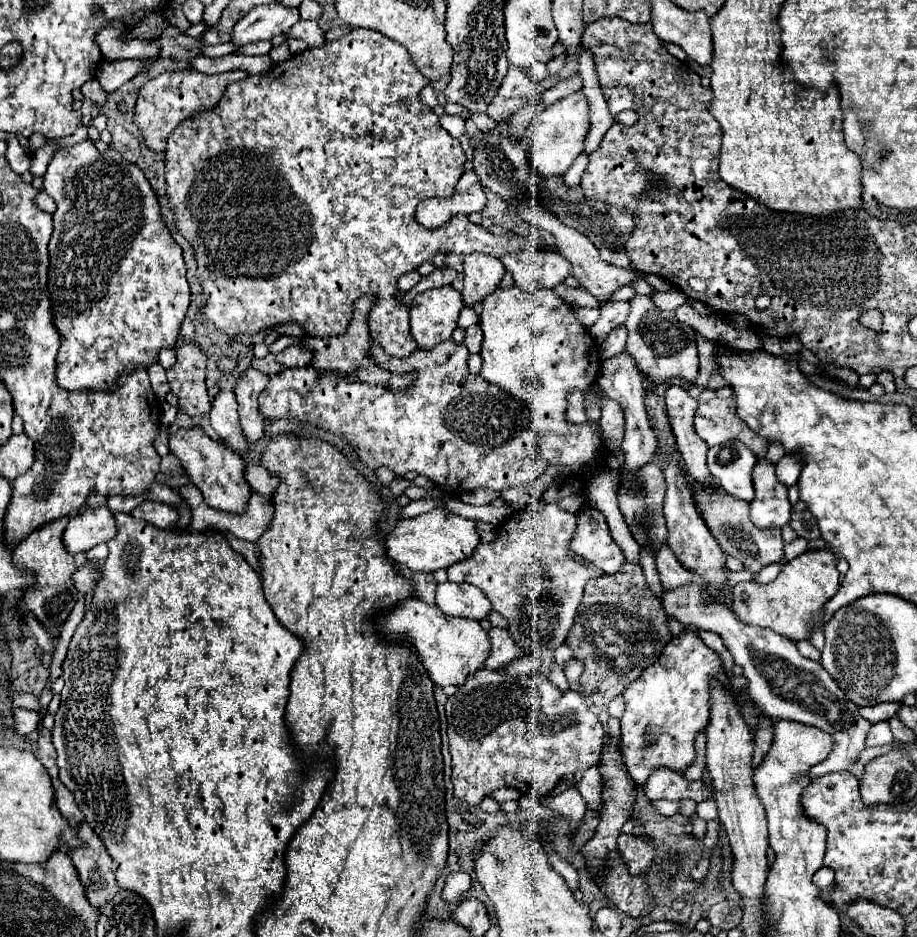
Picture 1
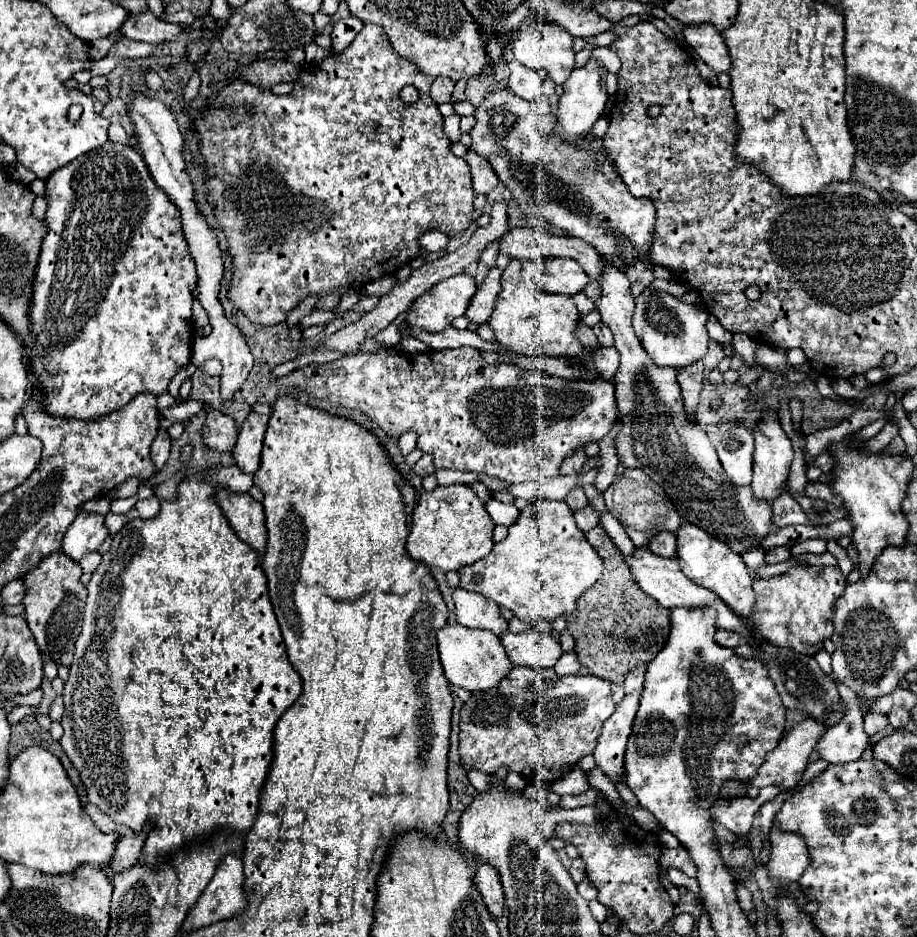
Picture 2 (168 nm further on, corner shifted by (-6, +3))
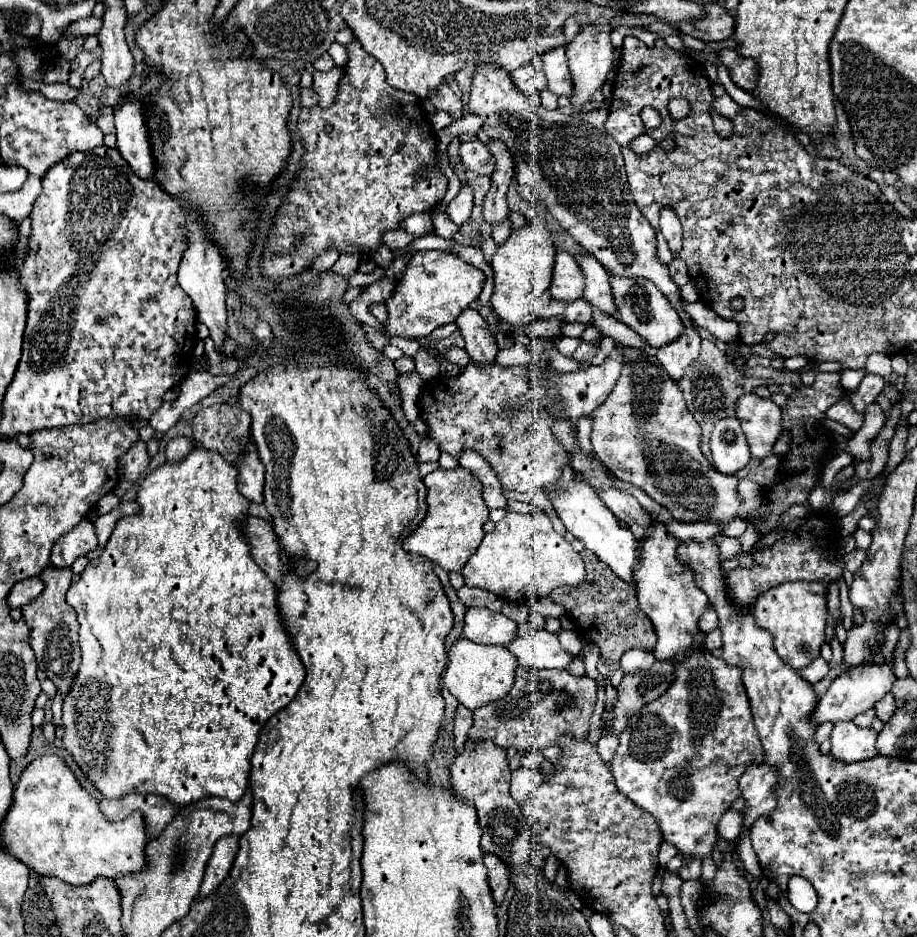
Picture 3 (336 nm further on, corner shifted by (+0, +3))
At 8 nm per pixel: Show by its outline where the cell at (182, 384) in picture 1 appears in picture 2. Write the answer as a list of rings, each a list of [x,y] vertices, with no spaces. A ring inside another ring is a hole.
[[[205,406],[205,424],[203,424],[203,442],[219,452],[233,450],[237,442],[237,430],[231,416],[223,416],[211,406]]]

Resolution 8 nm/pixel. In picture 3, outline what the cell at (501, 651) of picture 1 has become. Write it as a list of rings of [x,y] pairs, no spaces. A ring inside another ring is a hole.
[[[533,630],[517,640],[513,640],[507,650],[515,654],[519,664],[529,668],[559,668],[567,670],[571,660],[575,658],[567,650],[563,650],[557,636],[547,630]]]

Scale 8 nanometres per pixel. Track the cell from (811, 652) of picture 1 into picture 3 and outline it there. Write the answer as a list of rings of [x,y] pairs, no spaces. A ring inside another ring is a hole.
[[[819,656],[819,658],[815,658],[807,668],[801,670],[801,676],[803,676],[807,682],[817,684],[827,672],[829,672],[829,664]]]

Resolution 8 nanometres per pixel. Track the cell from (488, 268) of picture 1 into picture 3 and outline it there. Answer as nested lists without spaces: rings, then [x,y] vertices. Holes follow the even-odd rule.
[[[467,308],[461,312],[461,316],[455,322],[465,338],[465,352],[471,364],[477,364],[477,366],[495,364],[497,344],[493,336],[485,330],[485,320],[479,316],[479,312],[473,308]]]

